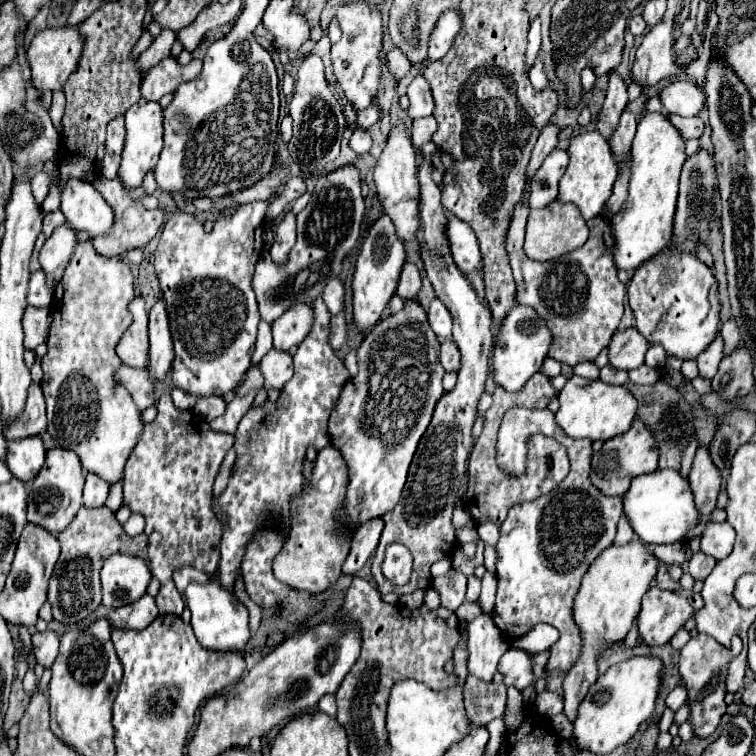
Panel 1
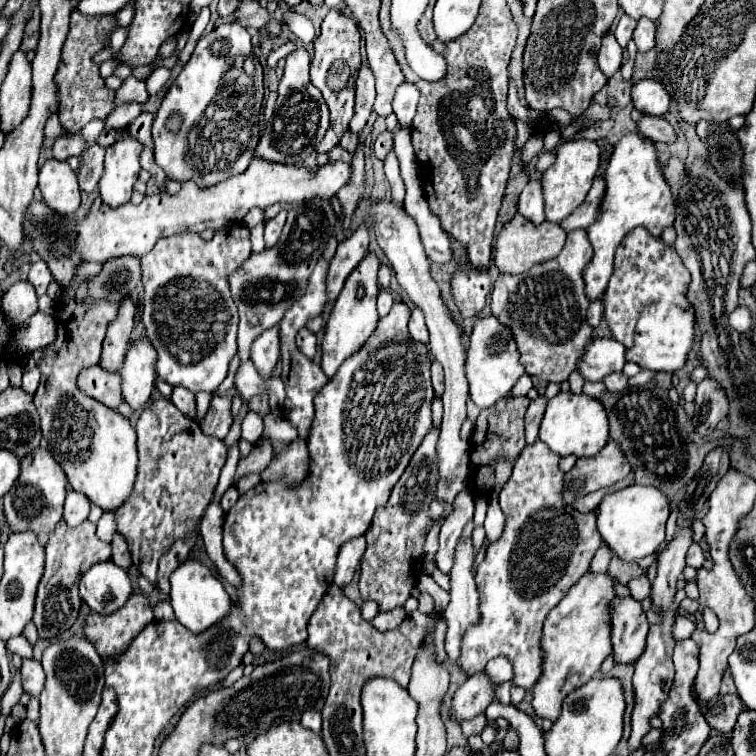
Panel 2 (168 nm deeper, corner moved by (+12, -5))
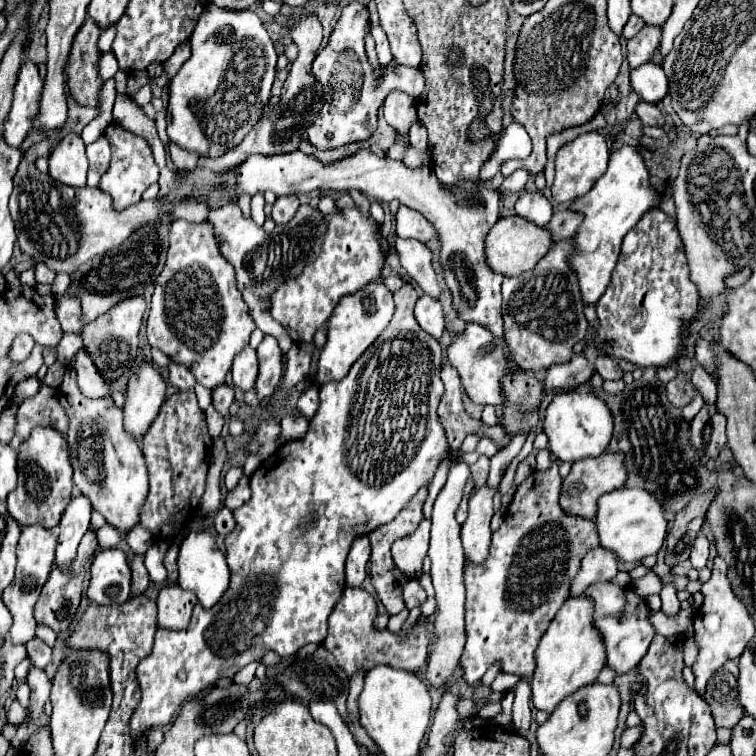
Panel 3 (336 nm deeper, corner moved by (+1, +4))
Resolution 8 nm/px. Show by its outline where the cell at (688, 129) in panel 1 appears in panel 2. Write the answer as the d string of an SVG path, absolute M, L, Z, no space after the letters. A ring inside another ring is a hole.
M642 116L642 120L638 122L638 130L642 136L654 142L672 144L678 140L678 130L668 120L658 118L658 116Z

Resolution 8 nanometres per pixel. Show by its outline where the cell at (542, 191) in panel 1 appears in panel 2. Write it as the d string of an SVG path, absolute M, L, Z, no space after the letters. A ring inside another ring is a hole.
M538 178L528 180L526 188L520 194L518 200L518 214L522 214L524 218L528 218L534 224L542 224L546 220L544 216L544 192L542 192L542 184Z

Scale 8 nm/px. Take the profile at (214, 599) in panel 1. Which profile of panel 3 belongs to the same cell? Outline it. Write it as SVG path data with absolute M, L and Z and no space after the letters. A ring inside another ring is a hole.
M189 525L189 533L179 547L177 567L179 567L179 585L183 589L193 591L205 609L213 607L229 587L229 567L225 555L217 547L215 537L205 527L199 529L197 525Z

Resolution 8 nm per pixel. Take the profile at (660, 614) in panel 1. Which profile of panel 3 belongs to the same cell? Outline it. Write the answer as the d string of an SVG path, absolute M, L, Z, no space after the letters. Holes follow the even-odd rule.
M595 583L585 589L585 597L593 601L593 625L601 633L607 653L607 667L611 667L617 675L623 675L639 665L647 647L655 635L649 623L649 607L647 601L635 595L629 587L617 587L613 583Z

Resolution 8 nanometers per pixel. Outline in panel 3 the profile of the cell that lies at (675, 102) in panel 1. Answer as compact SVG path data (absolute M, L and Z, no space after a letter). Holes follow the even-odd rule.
M649 61L649 63L639 65L639 69L631 69L631 87L633 87L633 91L643 101L647 101L647 103L659 103L667 95L667 77L663 73L663 67Z

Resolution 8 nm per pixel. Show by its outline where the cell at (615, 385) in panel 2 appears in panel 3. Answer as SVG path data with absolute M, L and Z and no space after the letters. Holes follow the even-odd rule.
M595 357L593 359L593 365L595 365L595 371L603 377L603 379L621 379L621 369L617 367L617 363L611 359L611 357Z

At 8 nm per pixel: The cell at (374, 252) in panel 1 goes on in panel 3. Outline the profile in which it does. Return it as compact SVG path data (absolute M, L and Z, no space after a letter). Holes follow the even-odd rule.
M369 283L365 289L347 295L339 301L339 305L335 307L331 319L327 321L327 343L321 351L319 363L317 363L317 373L315 373L315 381L319 385L327 383L327 381L341 381L351 365L361 357L361 353L383 333L383 329L389 325L391 317L393 317L393 293L381 283Z

